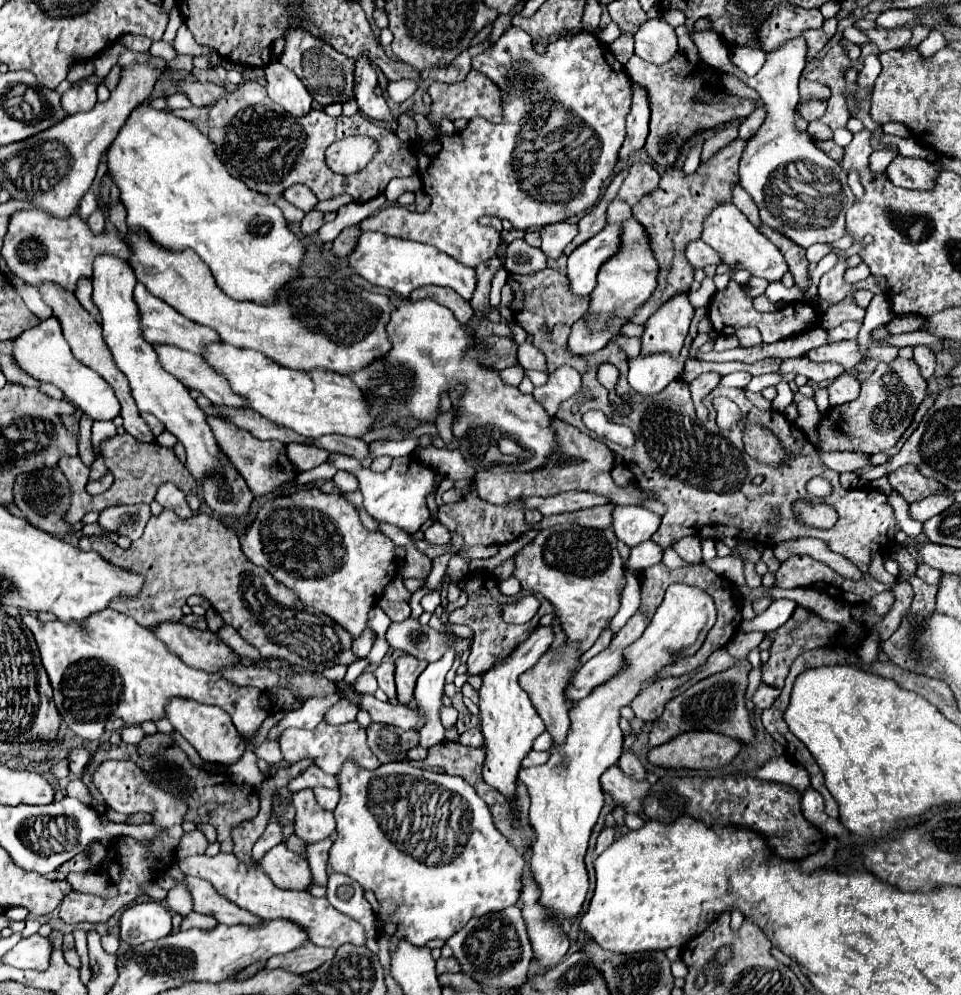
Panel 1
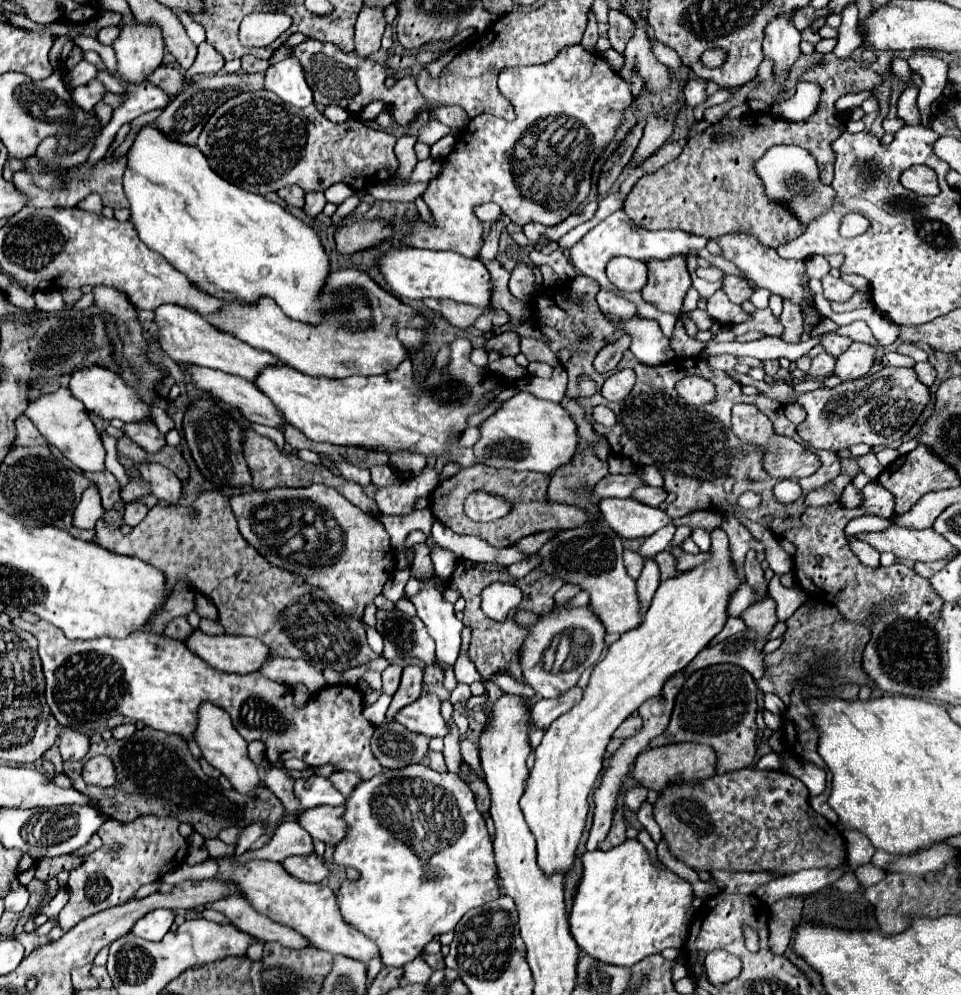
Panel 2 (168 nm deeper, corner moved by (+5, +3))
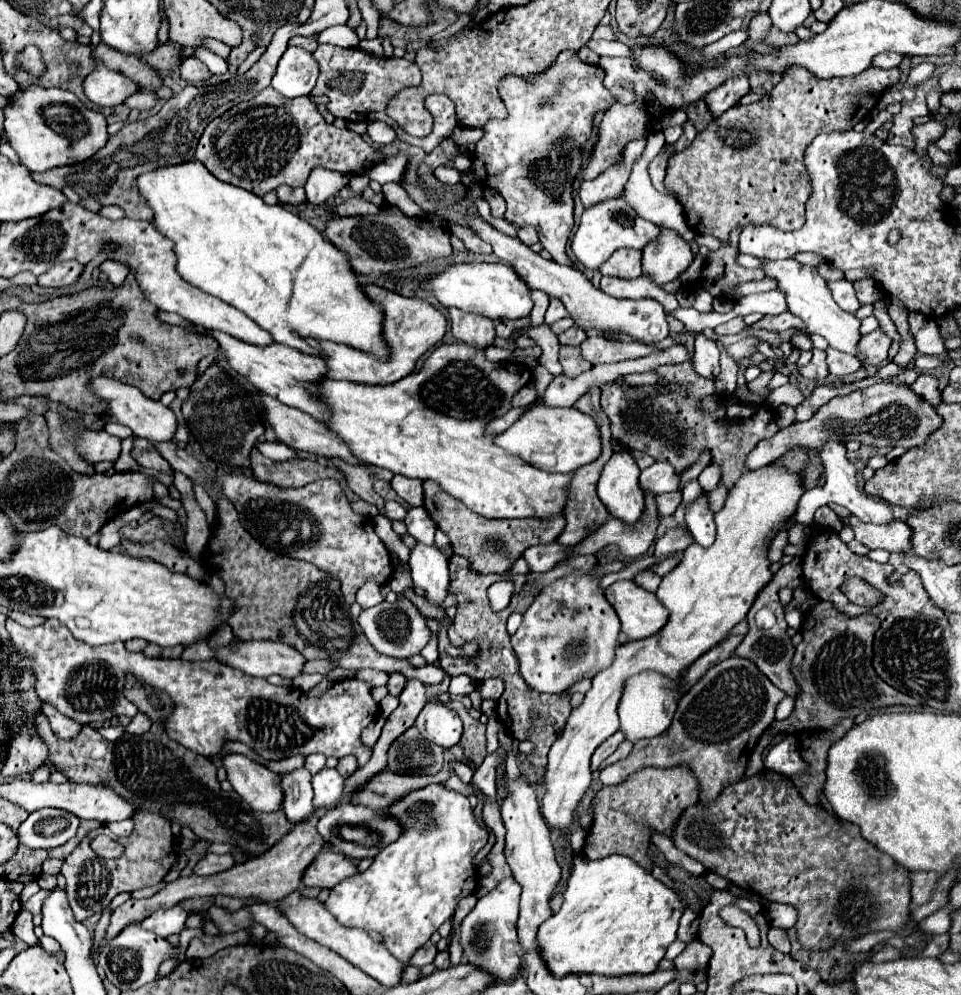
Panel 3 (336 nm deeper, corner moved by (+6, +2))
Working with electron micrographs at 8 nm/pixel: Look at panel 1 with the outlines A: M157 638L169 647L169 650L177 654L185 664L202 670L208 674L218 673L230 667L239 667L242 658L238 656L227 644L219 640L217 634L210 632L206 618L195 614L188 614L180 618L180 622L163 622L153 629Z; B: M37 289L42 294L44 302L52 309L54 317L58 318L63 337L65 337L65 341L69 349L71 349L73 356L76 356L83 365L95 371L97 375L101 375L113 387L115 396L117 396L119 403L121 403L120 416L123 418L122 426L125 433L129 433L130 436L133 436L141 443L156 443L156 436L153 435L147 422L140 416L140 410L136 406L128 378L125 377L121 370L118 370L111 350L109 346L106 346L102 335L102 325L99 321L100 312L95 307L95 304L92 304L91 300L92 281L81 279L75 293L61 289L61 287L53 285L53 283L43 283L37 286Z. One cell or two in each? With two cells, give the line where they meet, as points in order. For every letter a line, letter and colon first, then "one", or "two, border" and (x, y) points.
A: two, border (179, 622), (191, 627), (207, 629)
B: two, border (74, 293), (76, 299), (98, 320)

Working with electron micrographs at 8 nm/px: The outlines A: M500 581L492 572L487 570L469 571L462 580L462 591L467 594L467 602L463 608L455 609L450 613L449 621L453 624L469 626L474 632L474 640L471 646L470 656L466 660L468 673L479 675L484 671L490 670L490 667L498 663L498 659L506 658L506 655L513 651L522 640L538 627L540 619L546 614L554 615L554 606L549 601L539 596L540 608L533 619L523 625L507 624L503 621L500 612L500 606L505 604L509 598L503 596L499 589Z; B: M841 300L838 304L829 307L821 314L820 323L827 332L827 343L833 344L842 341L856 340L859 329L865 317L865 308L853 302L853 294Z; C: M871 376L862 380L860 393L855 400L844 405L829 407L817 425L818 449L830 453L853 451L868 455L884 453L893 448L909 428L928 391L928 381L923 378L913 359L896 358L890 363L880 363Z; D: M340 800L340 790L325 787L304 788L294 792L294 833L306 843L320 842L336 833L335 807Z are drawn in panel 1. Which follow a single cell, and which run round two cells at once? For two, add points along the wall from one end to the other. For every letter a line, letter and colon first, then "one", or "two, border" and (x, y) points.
A: one
B: two, border (861, 322), (847, 320), (828, 331)
C: one
D: two, border (313, 789), (314, 800), (323, 808), (333, 811)

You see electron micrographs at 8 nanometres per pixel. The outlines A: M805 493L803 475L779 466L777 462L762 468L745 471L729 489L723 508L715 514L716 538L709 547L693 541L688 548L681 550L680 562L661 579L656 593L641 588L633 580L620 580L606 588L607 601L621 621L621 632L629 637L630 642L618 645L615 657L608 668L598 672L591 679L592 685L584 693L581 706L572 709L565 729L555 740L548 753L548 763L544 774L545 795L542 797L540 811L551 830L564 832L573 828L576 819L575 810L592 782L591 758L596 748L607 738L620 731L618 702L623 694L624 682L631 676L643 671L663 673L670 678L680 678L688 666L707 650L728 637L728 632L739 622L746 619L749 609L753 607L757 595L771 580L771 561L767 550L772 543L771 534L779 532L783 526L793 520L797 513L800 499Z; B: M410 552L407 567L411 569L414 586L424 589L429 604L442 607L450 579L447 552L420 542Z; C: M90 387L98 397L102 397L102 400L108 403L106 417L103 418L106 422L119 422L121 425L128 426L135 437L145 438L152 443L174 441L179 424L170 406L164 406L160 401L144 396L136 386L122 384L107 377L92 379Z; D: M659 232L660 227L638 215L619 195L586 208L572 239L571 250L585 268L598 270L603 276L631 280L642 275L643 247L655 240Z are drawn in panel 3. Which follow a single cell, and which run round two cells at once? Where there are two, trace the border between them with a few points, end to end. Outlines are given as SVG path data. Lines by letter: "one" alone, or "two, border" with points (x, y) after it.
A: two, border (656, 593), (657, 598), (668, 612), (666, 622), (654, 634), (643, 639), (630, 640)
B: one
C: one
D: two, border (642, 250), (630, 247), (617, 249), (598, 269)

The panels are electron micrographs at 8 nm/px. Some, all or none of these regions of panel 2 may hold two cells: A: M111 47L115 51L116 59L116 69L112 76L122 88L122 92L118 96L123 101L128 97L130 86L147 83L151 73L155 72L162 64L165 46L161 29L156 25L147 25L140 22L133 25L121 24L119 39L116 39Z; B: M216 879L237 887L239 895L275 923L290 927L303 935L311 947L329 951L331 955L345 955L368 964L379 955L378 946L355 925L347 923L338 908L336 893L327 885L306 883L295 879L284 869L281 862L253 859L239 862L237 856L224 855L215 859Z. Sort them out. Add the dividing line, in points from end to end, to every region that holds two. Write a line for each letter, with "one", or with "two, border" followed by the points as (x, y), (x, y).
A: one
B: one

